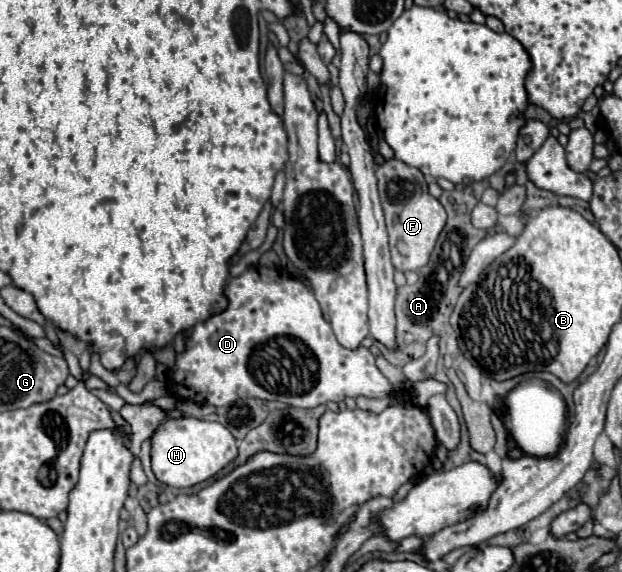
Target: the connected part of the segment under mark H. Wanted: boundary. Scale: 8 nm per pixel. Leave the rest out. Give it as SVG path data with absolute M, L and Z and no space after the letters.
M192 416L178 418L178 420L164 420L154 430L150 442L152 442L150 460L152 460L154 476L160 482L174 488L188 488L212 478L226 464L230 464L238 454L236 440L226 426L218 422L198 420Z

